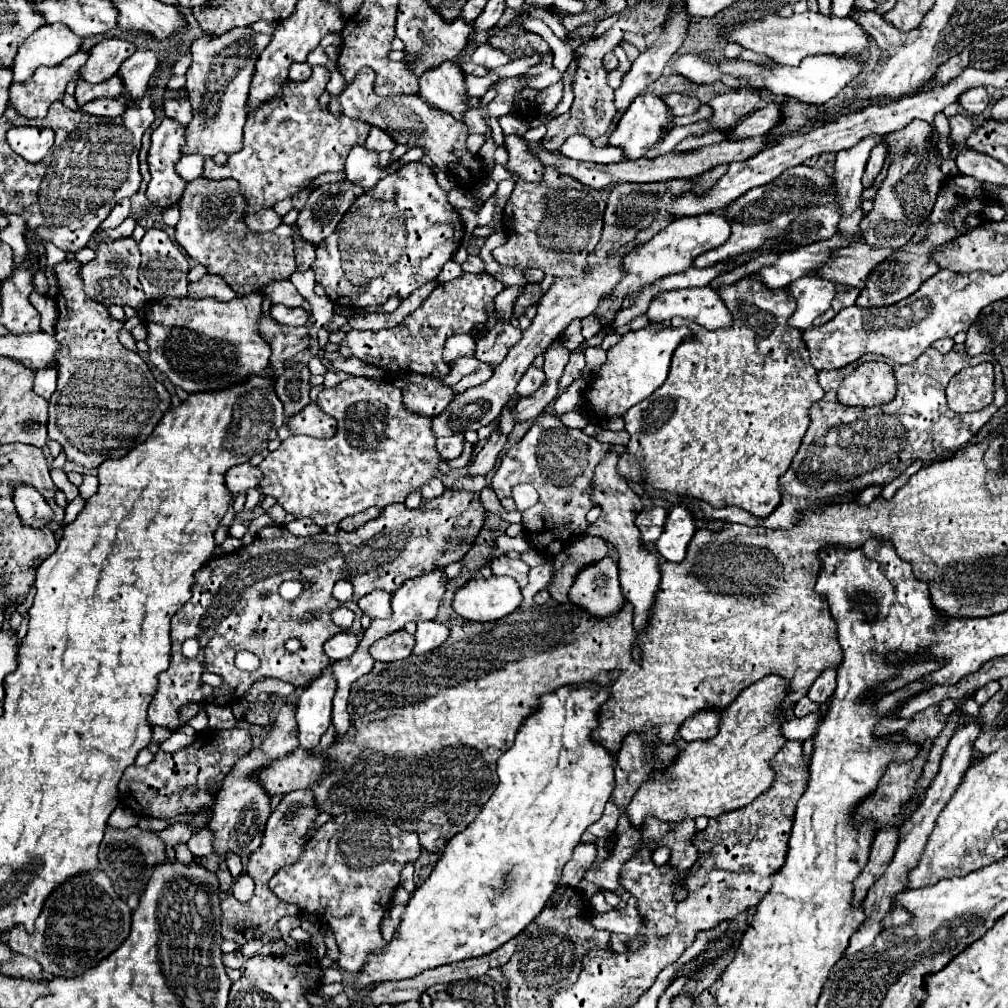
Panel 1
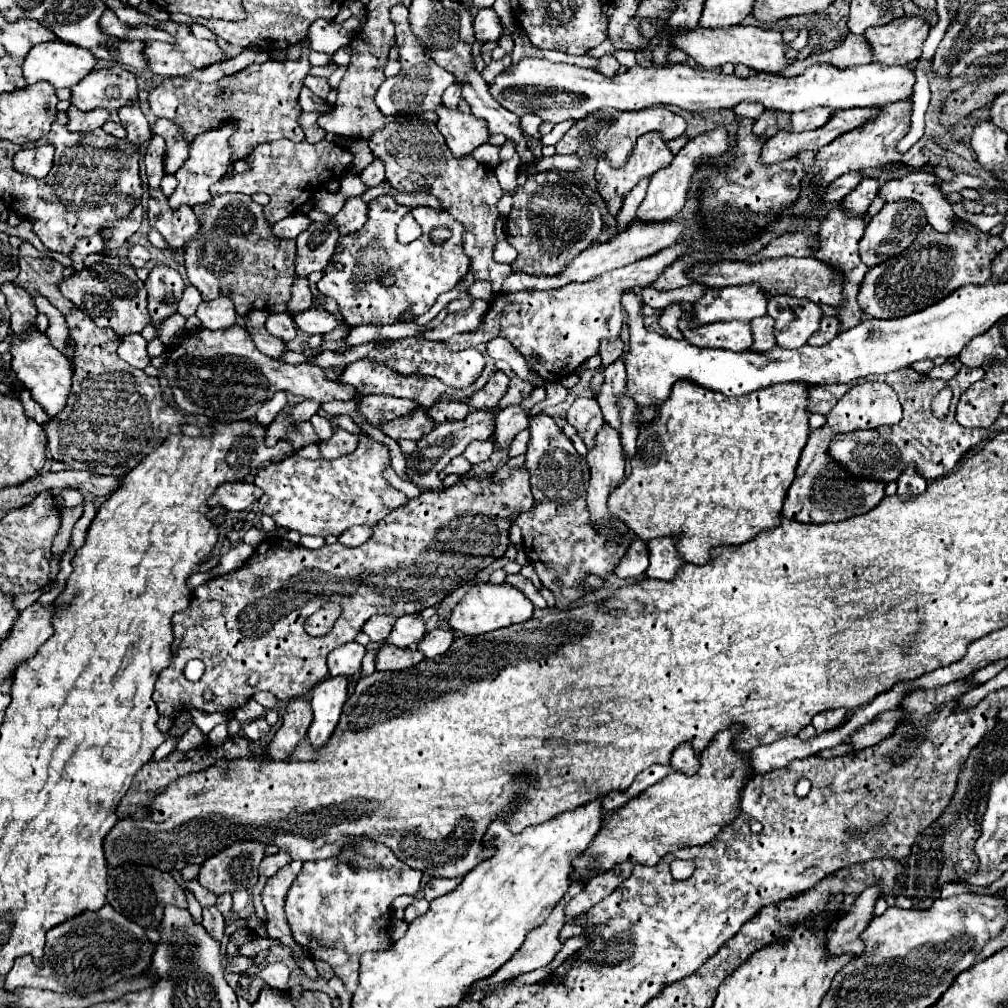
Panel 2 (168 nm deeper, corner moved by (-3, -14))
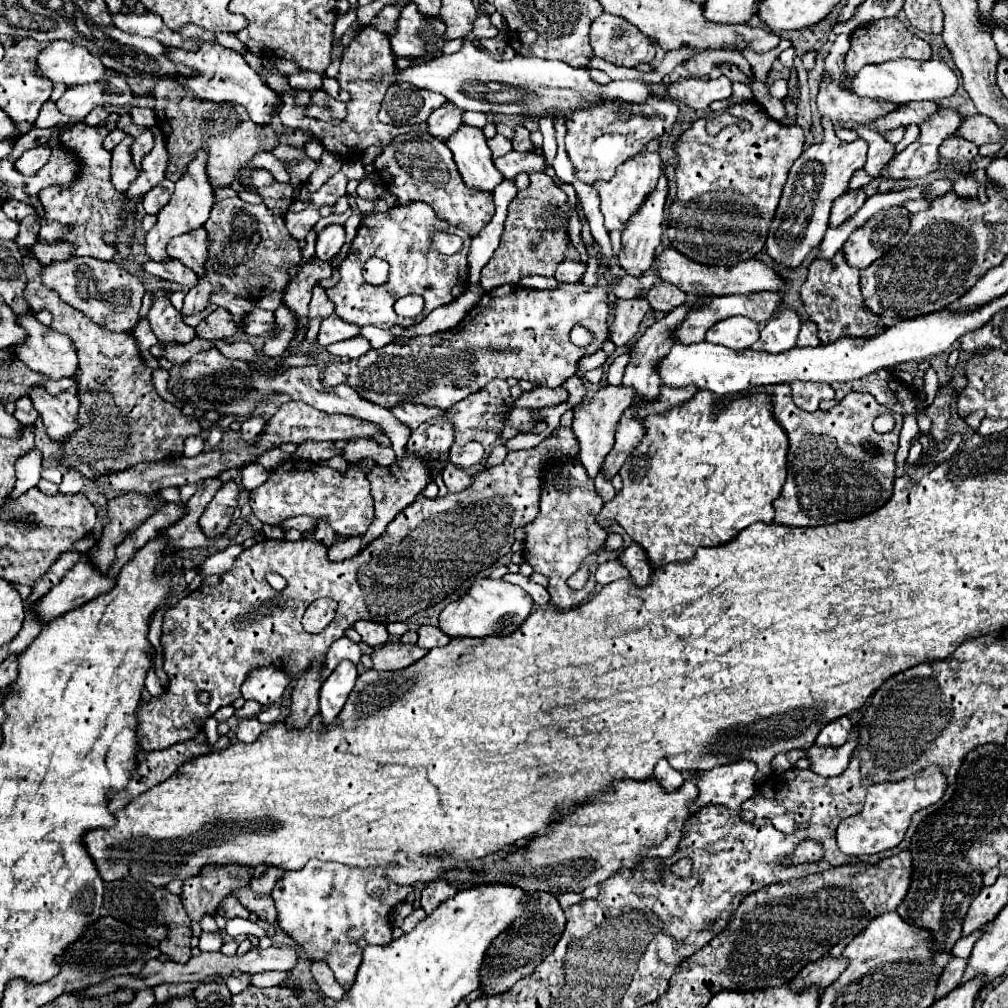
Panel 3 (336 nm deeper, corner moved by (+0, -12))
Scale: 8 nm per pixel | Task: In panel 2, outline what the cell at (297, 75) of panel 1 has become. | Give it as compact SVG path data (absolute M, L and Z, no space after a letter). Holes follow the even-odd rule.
M303 88L299 94L299 106L307 112L319 112L319 114L327 114L329 110L333 110L331 104L327 104L327 100L317 98L309 88Z

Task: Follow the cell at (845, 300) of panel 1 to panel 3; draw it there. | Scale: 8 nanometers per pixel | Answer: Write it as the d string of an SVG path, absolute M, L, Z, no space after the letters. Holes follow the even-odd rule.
M806 320L800 328L800 336L798 336L798 344L796 346L818 346L820 338L818 338L818 326L814 326L812 320Z

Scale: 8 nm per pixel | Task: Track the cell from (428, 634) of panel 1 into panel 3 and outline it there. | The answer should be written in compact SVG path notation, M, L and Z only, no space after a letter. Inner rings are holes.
M420 626L418 628L418 646L420 648L436 648L446 646L450 642L450 636L446 636L438 626Z

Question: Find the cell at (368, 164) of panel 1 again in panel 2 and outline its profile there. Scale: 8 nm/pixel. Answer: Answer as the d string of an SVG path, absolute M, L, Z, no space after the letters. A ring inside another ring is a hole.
M349 198L345 202L345 206L341 208L341 212L333 216L333 220L337 222L337 226L341 230L341 236L347 236L347 234L361 230L361 226L367 220L367 210L369 208L361 198Z

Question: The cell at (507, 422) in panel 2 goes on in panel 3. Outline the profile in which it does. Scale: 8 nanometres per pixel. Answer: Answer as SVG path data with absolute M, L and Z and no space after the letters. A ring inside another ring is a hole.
M564 386L558 388L534 388L530 392L522 392L522 396L514 402L514 408L546 408L546 406L558 406L568 400L568 392Z

